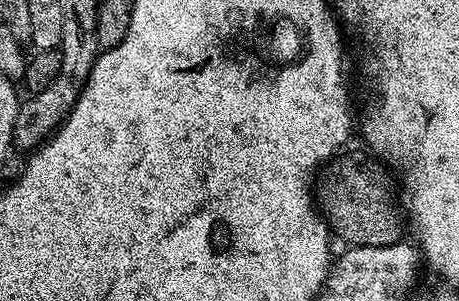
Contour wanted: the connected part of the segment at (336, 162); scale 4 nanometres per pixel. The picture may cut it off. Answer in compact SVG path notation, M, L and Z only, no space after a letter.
M338 155L328 162L327 168L320 174L315 185L315 201L320 212L327 218L332 236L342 237L346 241L344 244L349 247L396 245L403 237L401 233L403 217L399 212L398 202L397 205L393 202L390 170L372 155L366 155L362 161L357 157L345 156Z

